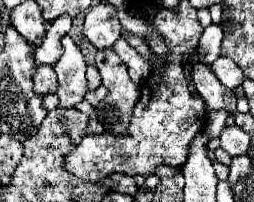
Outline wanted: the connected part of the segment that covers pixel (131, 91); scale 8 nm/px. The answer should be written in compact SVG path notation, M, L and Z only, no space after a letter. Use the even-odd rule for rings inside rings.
M113 49L99 51L95 65L101 73L103 85L109 89L109 95L103 99L103 107L97 107L97 119L107 133L125 135L129 131L133 107L139 101L139 85L129 79L127 67Z

